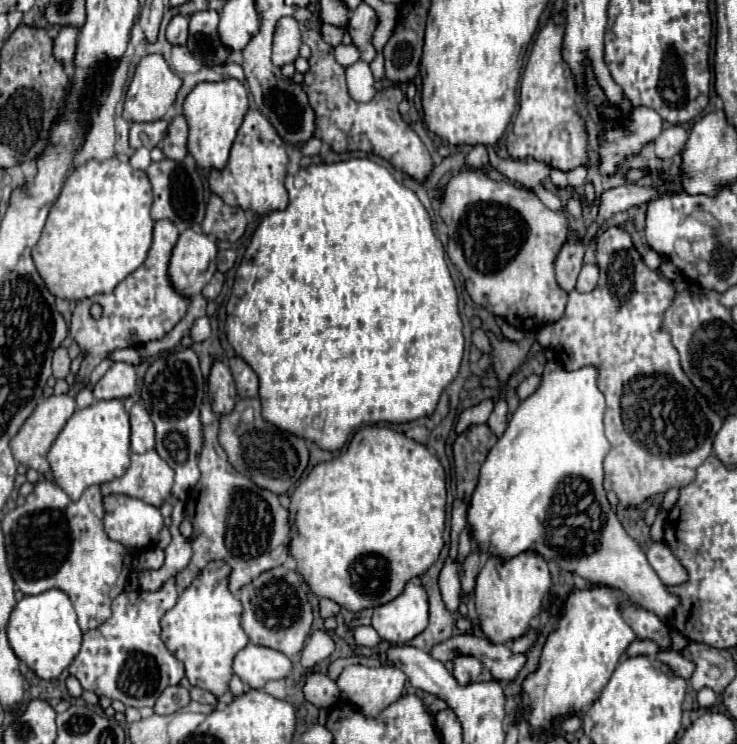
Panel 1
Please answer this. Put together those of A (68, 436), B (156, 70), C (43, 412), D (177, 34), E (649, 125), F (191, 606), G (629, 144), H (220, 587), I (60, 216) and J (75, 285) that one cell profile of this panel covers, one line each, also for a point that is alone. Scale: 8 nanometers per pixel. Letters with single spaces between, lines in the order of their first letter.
A
B
C
D
E G
F H
I J

